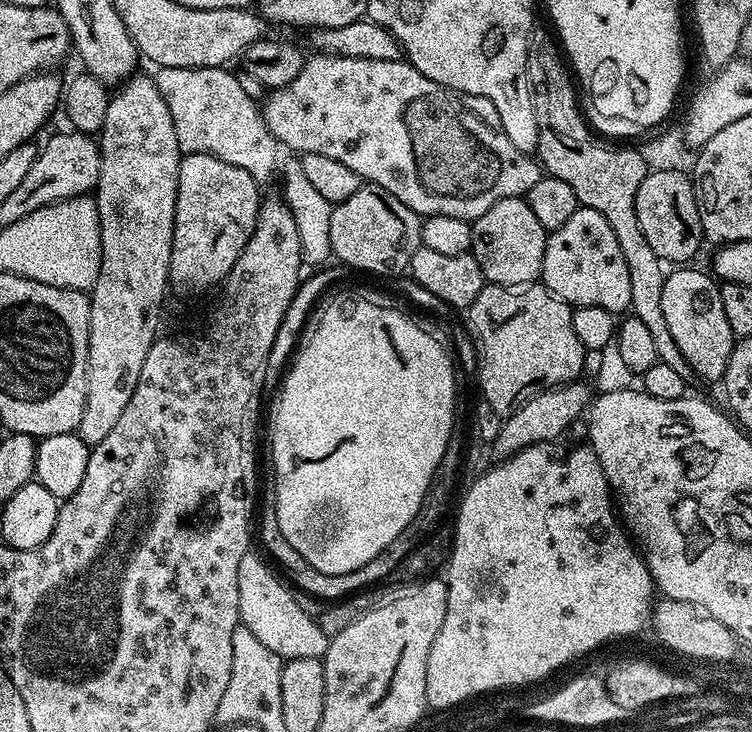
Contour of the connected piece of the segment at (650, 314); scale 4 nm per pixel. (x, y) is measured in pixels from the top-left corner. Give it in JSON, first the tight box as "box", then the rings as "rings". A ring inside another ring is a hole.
{"box":[530,31,694,381],"rings":[[[533,31],[530,48],[534,53],[535,63],[537,60],[544,64],[544,80],[548,83],[548,101],[544,108],[542,104],[542,123],[535,155],[547,175],[562,178],[562,182],[570,185],[570,190],[574,190],[581,206],[598,210],[598,214],[602,214],[602,218],[610,222],[610,230],[614,230],[614,238],[618,238],[618,247],[622,249],[622,258],[626,258],[626,270],[630,270],[631,315],[636,316],[638,322],[644,323],[654,337],[657,361],[671,366],[677,374],[682,374],[684,380],[691,381],[694,373],[690,362],[682,358],[682,350],[678,350],[678,345],[674,343],[674,337],[666,327],[666,317],[662,314],[665,261],[654,254],[650,242],[646,242],[646,234],[642,234],[642,226],[638,226],[636,195],[638,186],[642,186],[642,182],[648,177],[648,166],[643,161],[639,147],[615,148],[614,145],[599,140],[588,129],[588,124],[580,117],[580,108],[576,105],[578,88],[570,75],[569,65],[562,59],[557,45],[553,44],[548,41],[546,33]]]}

